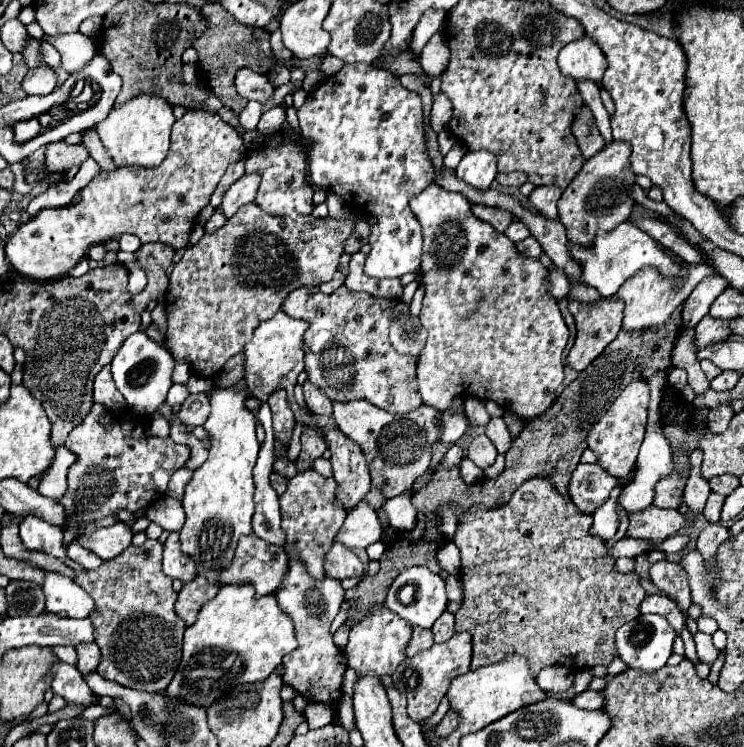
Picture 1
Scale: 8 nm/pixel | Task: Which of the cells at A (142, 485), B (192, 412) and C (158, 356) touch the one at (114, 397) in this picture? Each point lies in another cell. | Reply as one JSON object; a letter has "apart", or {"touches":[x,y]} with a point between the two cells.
{"A":{"touches":[109,409]},"B":"apart","C":{"touches":[116,386]}}

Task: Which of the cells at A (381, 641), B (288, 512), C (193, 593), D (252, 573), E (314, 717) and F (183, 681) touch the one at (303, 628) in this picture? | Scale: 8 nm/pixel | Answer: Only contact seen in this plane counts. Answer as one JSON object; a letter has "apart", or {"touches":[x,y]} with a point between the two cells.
{"A":{"touches":[345,658]},"B":{"touches":[306,570]},"C":"apart","D":{"touches":[284,578]},"E":{"touches":[325,706]},"F":{"touches":[293,628]}}

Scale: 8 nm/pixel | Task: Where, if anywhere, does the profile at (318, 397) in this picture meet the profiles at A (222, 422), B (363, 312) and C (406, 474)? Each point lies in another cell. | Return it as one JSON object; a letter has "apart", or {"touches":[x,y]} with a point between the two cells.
{"A":"apart","B":{"touches":[320,389]},"C":{"touches":[331,408]}}

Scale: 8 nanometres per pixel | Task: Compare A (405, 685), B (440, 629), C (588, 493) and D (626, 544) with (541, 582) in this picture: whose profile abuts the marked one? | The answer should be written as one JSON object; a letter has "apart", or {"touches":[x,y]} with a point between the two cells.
{"A":{"touches":[471,644]},"B":{"touches":[454,622]},"C":{"touches":[578,508]},"D":{"touches":[608,554]}}

